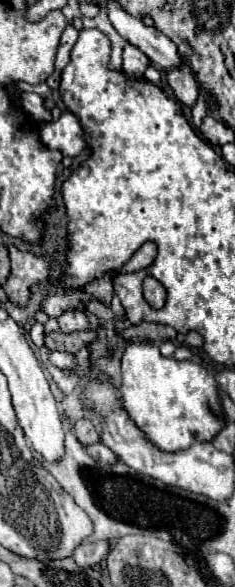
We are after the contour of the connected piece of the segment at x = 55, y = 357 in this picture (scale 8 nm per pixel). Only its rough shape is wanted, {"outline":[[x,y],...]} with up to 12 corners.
{"outline":[[49,350],[49,362],[57,368],[75,366],[75,356]]}

